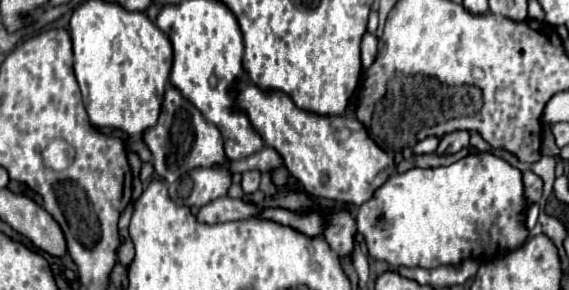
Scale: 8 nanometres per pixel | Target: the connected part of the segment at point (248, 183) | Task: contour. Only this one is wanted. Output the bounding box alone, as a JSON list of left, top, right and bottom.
[243,171,261,193]

